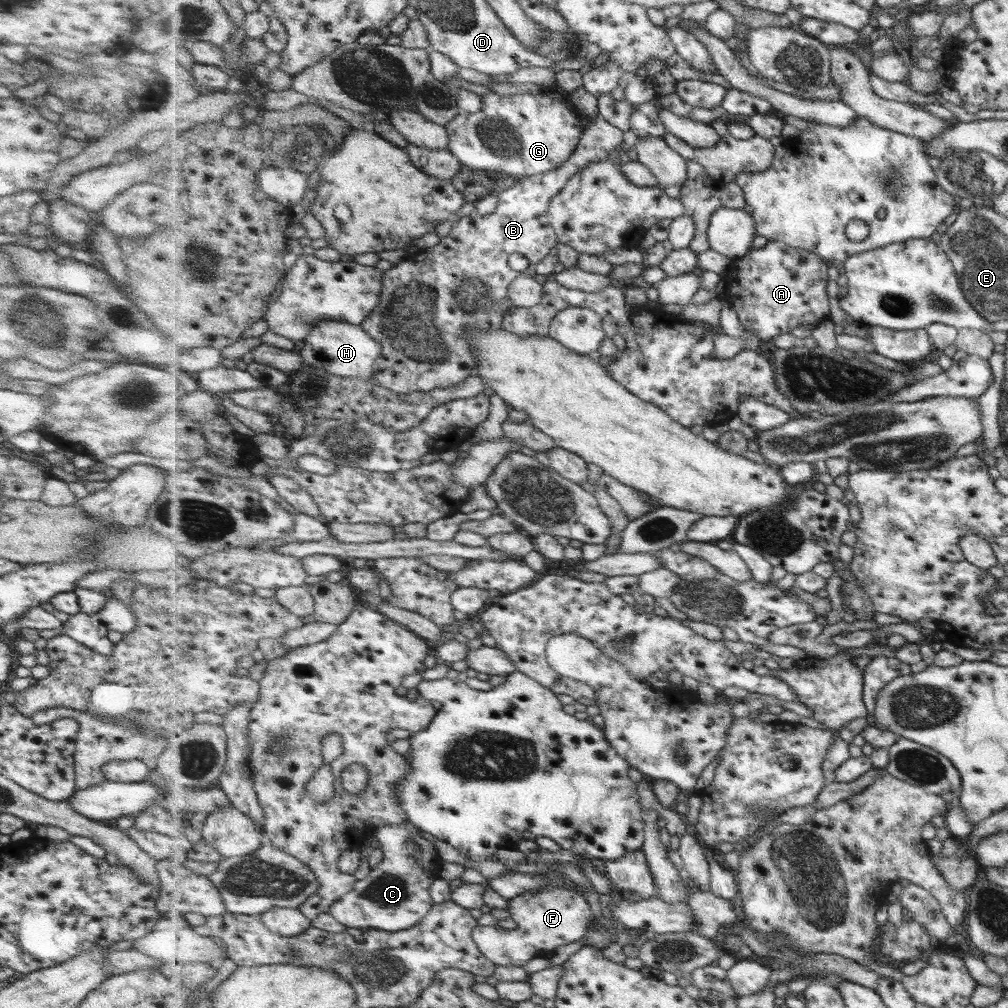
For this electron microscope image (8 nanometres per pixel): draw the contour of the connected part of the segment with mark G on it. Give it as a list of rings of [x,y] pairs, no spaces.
[[[489,92],[482,99],[483,108],[479,112],[460,112],[446,126],[450,134],[449,150],[460,158],[463,166],[473,170],[504,172],[520,179],[549,172],[559,168],[572,157],[587,127],[579,120],[579,112],[573,106],[567,105],[565,101],[545,96],[541,92],[523,95]]]

